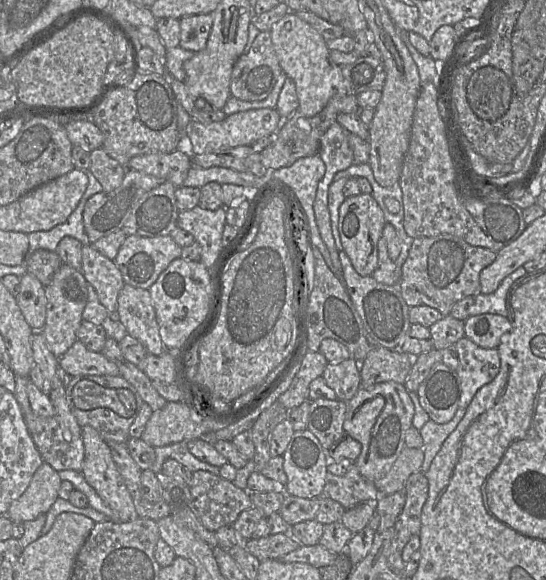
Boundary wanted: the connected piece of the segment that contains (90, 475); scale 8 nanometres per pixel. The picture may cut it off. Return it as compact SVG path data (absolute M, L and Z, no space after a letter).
M90 426L81 427L81 434L84 444L84 460L81 473L85 480L96 491L104 503L117 512L122 522L136 520L139 516L124 480L112 459L108 443L97 430Z

